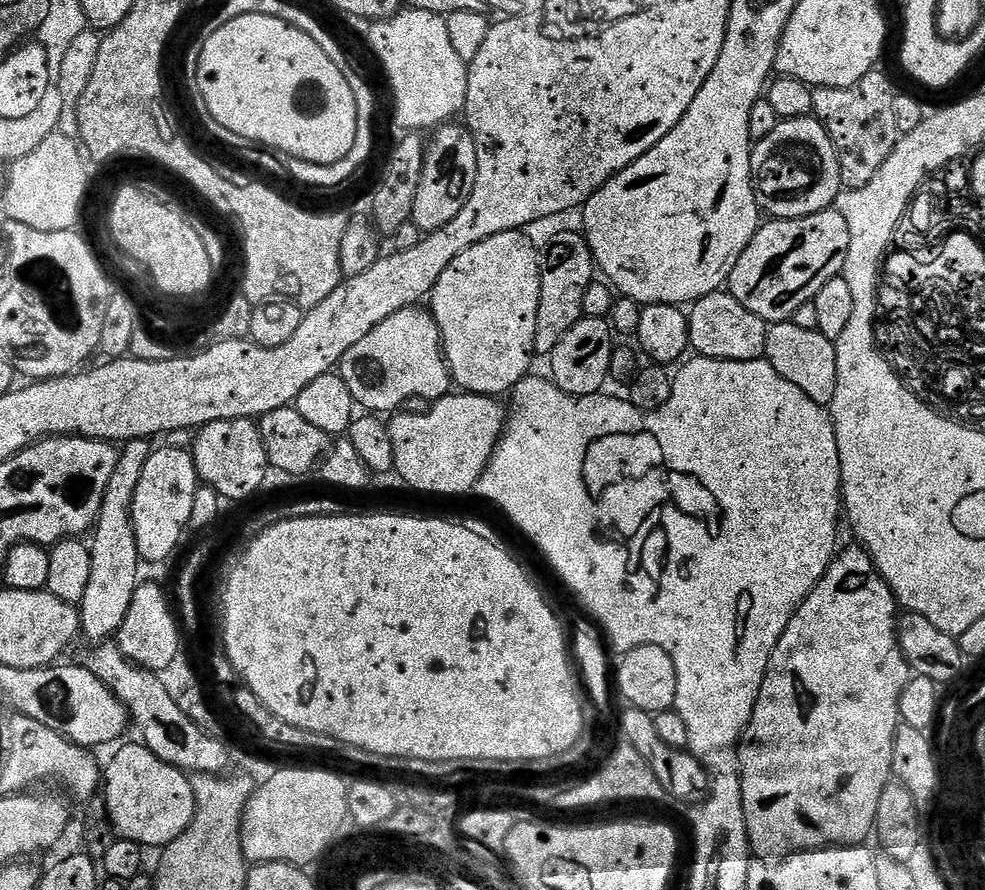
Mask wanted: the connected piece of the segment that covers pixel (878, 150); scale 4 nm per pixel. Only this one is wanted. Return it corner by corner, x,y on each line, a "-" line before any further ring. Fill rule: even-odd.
881,70
867,72
854,86
835,88
813,88
814,106
812,116
830,134
834,150
838,154
840,183
845,189
861,188
882,170
882,162
890,158
894,146
899,142
897,115
894,114
894,102
898,88

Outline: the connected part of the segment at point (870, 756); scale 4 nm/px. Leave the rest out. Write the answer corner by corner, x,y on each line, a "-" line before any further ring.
863,547
848,548
839,553
833,559
832,565
826,570
826,574
818,582
818,586
814,586
814,590
802,602
802,606
794,614
794,618
790,618
790,622
786,626
786,630
782,634
782,638
778,642
778,646
774,646
772,657
768,663
766,674
762,677
762,690
758,694
758,702
754,706
754,714
748,723
748,729
744,731
744,736
740,740
740,781
742,782
742,806
744,807
744,817
746,818
746,830
748,831
748,845
752,847
753,853
757,857
763,858
768,862
779,862
786,856
793,856
795,852
813,852
819,848
835,848
837,846
860,846
865,843
864,840
869,835
873,835
876,826
876,815
878,814
878,798
882,798
882,790
886,790
886,786
893,779
892,759
894,758
894,742
896,741
896,732
902,727
902,721
899,710
899,700
902,698
904,687
907,686
910,679
910,669
906,658
900,649
900,643
896,637
896,626
898,623
898,601
890,587
880,576
876,570
876,564
871,556
864,551

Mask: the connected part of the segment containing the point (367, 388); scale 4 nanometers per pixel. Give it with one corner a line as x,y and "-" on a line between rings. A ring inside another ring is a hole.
417,306
398,310
398,314
390,314
386,322
378,322
358,346
350,346
350,350
340,359
338,374
350,386
350,394
361,409
372,414
392,414
399,404
407,400
428,400
435,402
449,395
453,387
452,378
448,375
448,361
444,359
444,349
440,342
440,331
436,319
427,307

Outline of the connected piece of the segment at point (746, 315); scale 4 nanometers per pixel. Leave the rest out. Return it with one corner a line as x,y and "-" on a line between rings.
712,292
706,298
696,301
691,305
687,317
688,343
691,351
696,351
697,357
750,362
764,356
770,325
758,318
758,314
750,314
750,310
746,310
746,306
742,306
742,302
738,302
738,298
734,298
731,292

